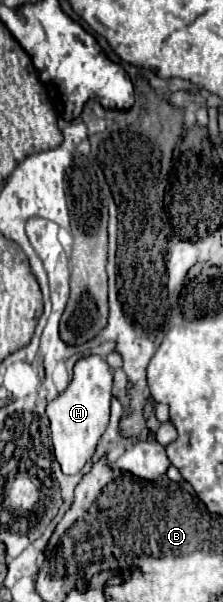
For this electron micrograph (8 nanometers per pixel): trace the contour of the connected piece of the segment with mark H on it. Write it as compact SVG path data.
M89 354L75 362L71 384L53 402L49 402L47 416L51 422L53 450L65 474L77 474L91 460L97 442L101 440L109 422L111 386L113 386L113 372L105 362L105 358Z

